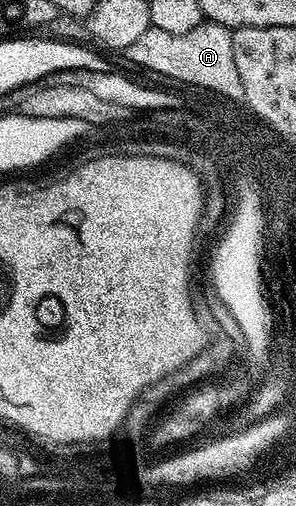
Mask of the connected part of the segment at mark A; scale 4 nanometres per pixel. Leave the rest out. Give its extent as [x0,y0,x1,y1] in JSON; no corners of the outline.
[125,20,245,102]

